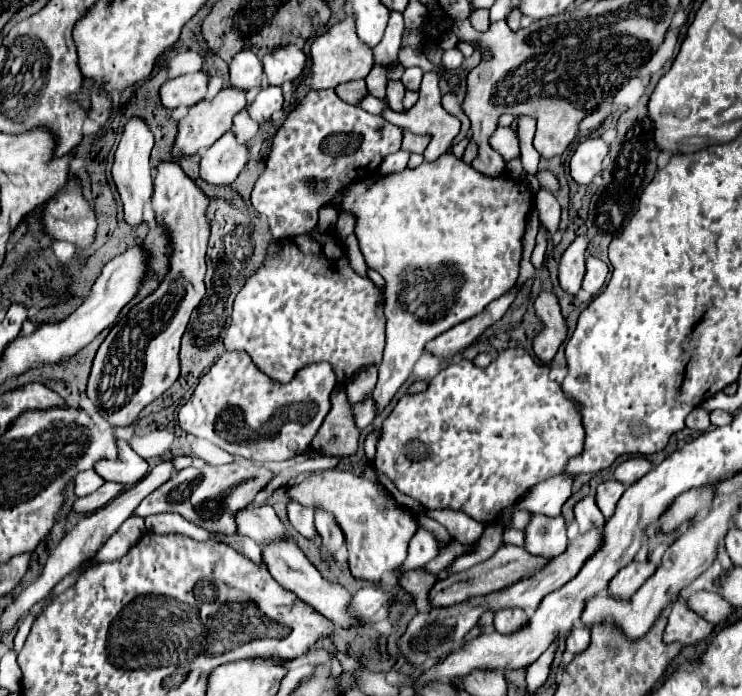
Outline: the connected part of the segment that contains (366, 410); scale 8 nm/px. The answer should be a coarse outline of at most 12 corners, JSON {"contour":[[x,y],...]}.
{"contour":[[373,394],[359,404],[355,420],[365,430],[377,416]]}

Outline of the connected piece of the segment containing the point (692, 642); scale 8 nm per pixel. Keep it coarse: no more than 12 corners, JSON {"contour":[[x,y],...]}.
{"contour":[[679,596],[667,616],[663,640],[697,646],[715,626]]}

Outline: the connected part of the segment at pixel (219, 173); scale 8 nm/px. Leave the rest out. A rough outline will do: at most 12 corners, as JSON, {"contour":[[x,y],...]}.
{"contour":[[227,132],[201,156],[199,176],[231,186],[247,146]]}

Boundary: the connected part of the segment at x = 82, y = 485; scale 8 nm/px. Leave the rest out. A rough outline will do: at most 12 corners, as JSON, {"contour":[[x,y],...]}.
{"contour":[[95,470],[73,480],[77,496],[93,494],[105,480]]}

